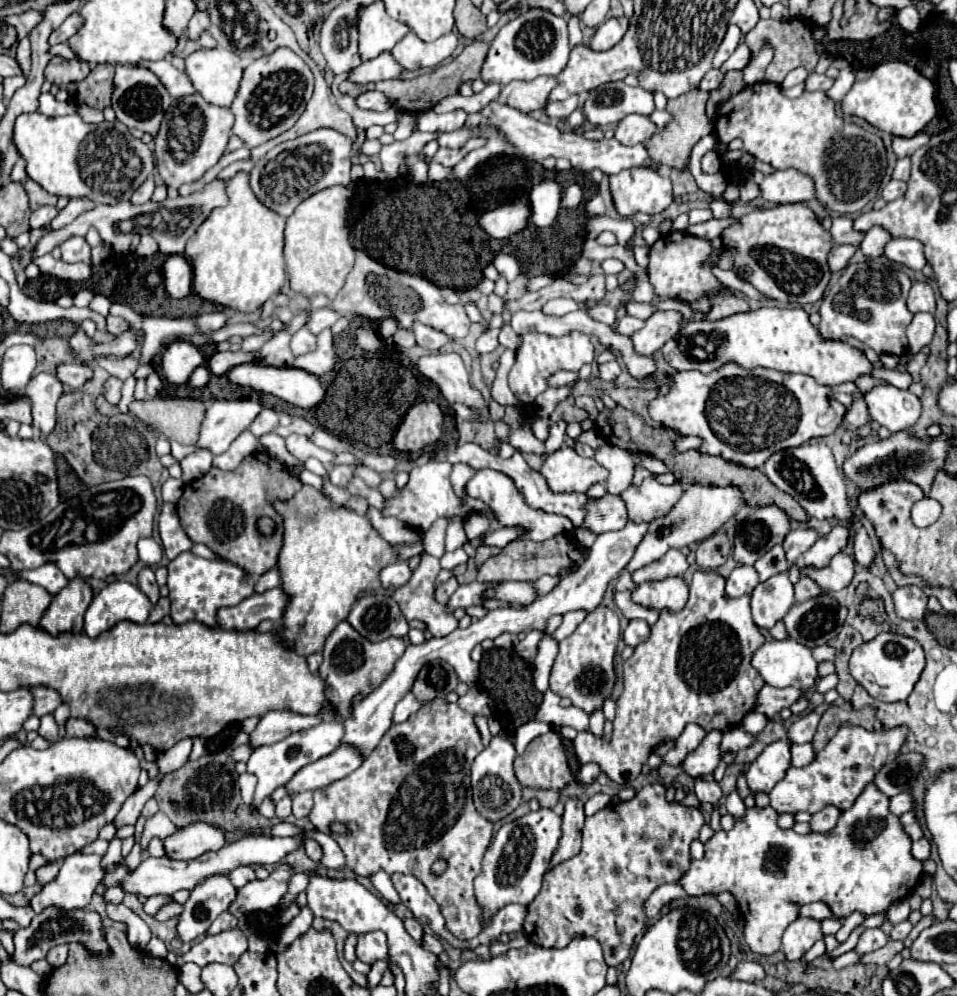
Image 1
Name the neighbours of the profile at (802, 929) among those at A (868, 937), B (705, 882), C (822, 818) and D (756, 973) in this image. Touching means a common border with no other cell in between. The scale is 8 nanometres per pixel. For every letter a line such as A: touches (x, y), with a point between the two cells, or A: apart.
A: apart
B: touches (784, 931)
C: apart
D: apart

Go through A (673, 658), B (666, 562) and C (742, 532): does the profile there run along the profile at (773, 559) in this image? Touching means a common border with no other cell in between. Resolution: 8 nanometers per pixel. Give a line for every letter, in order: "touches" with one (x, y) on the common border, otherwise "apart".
A: apart
B: apart
C: touches (766, 552)

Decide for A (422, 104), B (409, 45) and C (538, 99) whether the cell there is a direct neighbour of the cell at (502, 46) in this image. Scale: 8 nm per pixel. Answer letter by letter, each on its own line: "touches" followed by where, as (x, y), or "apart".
A: touches (484, 59)
B: apart
C: touches (529, 80)

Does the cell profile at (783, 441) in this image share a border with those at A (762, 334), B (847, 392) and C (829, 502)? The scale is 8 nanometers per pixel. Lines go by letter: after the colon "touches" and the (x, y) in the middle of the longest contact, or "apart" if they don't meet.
A: touches (756, 367)
B: touches (835, 399)
C: touches (789, 447)

